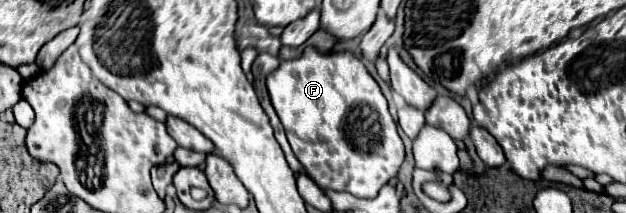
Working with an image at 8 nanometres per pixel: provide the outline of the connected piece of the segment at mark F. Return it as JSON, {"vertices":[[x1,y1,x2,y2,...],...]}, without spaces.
{"vertices":[[306,47,298,59,282,61,280,67,266,77,266,87,296,159,320,189,348,191,356,197,374,197,380,187,398,175,404,161,404,143,394,127,386,97,354,53,320,53,314,47]]}

